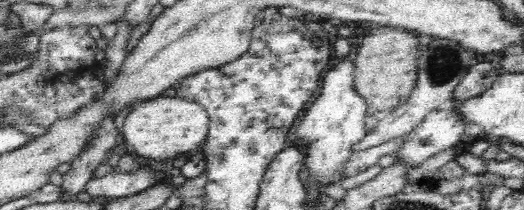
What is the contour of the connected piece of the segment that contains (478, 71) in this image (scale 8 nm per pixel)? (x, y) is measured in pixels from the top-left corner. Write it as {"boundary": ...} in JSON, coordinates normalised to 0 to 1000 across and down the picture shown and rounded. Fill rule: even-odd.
{"boundary":[[[905,295],[866,419],[863,462],[872,481],[918,448],[948,352],[947,295]]]}

